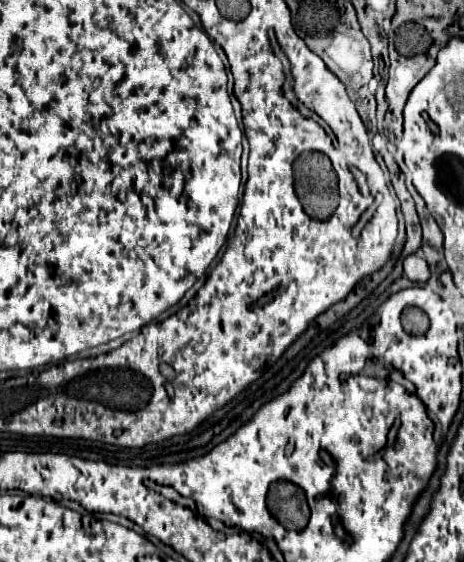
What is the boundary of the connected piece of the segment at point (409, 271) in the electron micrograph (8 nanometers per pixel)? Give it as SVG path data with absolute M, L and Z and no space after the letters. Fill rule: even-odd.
M407 256L405 262L403 262L403 268L405 268L405 276L411 282L419 284L419 282L427 282L431 278L429 266L421 256Z

